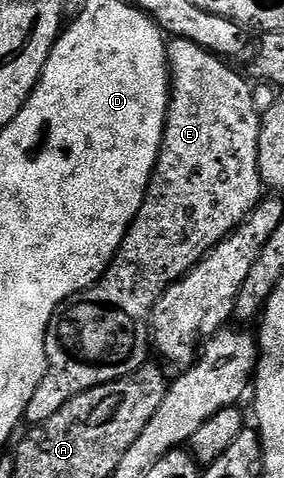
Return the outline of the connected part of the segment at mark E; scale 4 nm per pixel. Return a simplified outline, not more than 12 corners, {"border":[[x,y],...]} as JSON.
{"border":[[170,37],[113,263],[45,333],[38,426],[151,354],[153,309],[262,201],[254,87]]}

